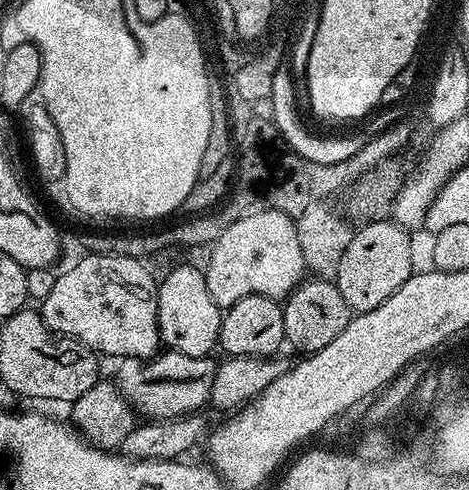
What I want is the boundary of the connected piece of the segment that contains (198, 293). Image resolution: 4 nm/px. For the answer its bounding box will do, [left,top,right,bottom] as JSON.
[156,264,223,358]

